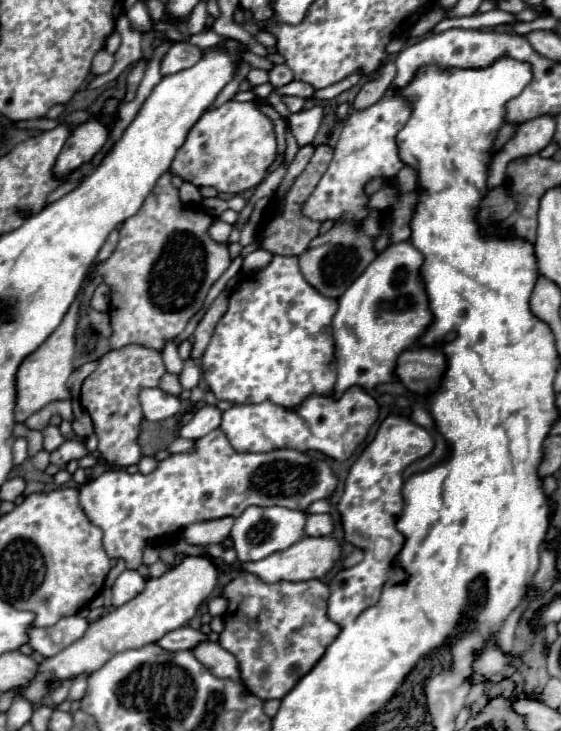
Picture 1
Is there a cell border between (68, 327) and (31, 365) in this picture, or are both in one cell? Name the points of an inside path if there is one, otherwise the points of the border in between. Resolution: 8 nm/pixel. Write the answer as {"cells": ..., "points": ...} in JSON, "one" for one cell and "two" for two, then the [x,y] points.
{"cells":"one","points":[[52,358]]}

